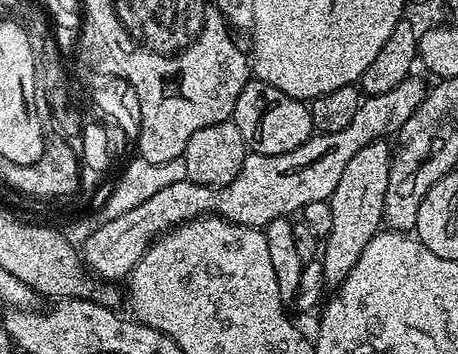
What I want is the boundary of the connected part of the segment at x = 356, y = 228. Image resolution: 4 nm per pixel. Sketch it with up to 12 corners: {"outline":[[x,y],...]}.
{"outline":[[385,139],[363,145],[335,193],[319,260],[340,285],[382,230]]}

